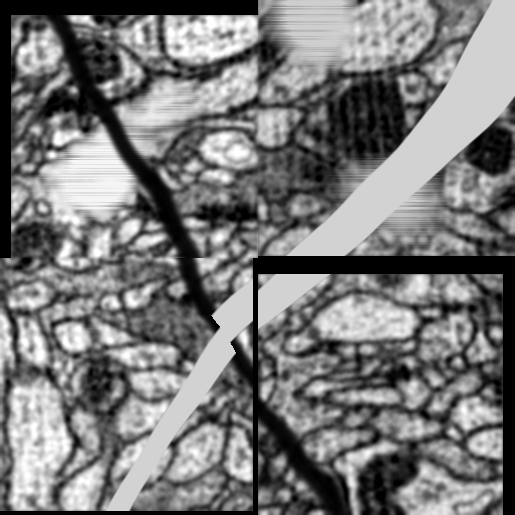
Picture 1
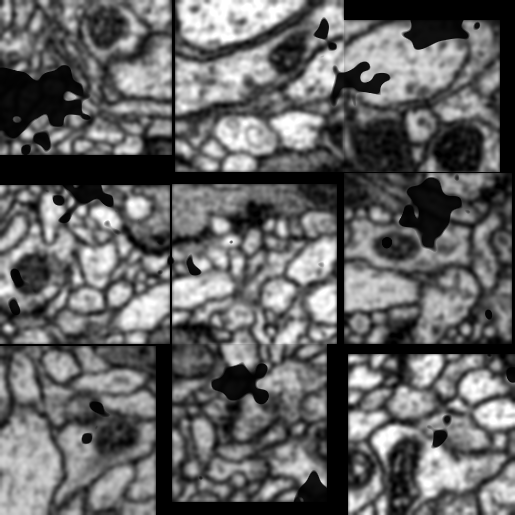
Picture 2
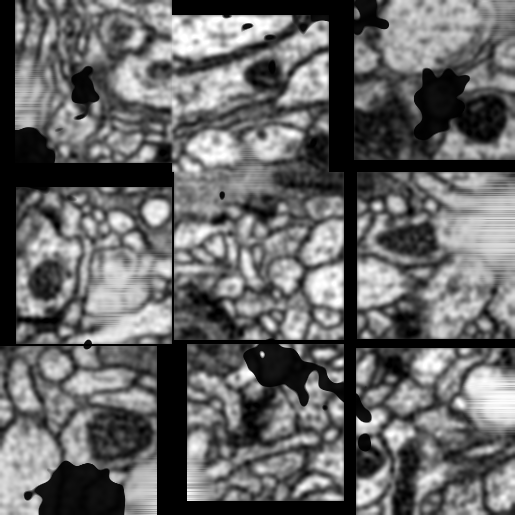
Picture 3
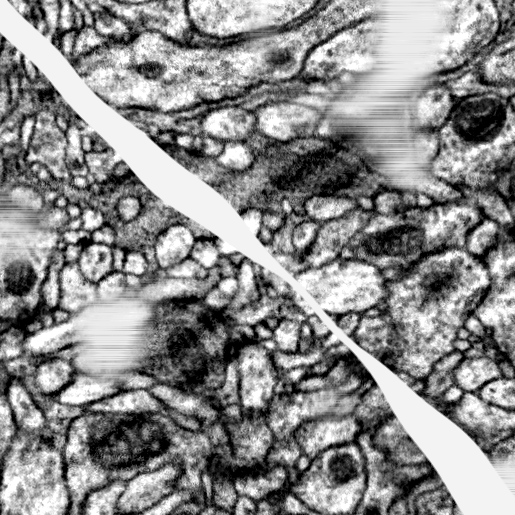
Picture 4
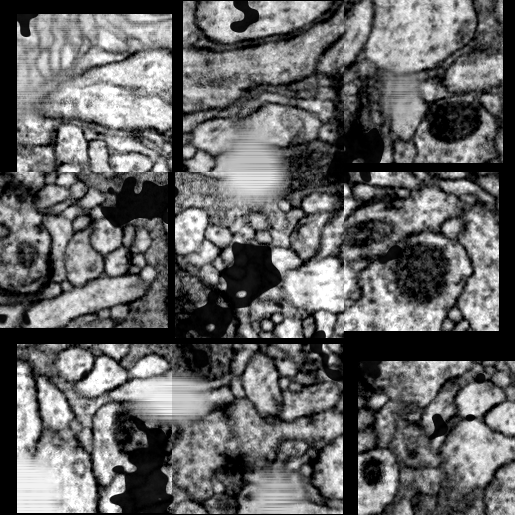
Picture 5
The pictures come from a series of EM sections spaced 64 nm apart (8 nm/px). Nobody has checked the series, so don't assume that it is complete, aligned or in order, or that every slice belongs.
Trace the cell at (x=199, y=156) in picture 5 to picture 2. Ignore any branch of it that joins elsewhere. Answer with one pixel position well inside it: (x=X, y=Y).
(x=212, y=149)

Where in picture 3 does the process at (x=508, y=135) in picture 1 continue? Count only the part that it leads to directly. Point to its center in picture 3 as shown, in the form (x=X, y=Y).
(x=485, y=139)

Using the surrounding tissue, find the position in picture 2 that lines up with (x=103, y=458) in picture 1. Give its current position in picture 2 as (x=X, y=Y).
(x=89, y=481)

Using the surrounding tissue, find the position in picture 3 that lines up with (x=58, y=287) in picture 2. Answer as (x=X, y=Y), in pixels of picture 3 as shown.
(x=75, y=290)

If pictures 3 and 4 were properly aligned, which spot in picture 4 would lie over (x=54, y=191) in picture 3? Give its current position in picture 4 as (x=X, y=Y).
(x=31, y=183)

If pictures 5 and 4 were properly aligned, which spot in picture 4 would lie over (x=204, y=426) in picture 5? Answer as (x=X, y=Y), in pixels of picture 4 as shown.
(x=198, y=434)

